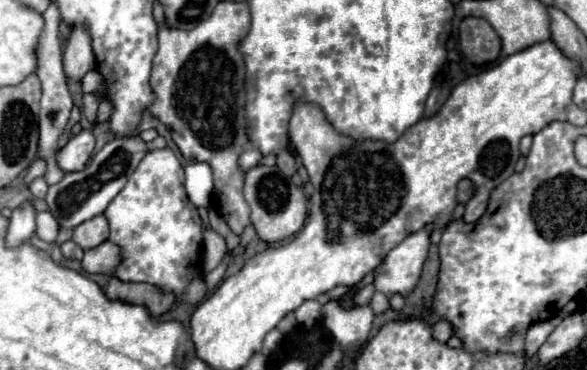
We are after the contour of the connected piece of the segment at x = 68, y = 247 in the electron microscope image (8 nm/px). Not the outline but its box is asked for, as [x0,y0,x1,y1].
[60,241,84,259]

